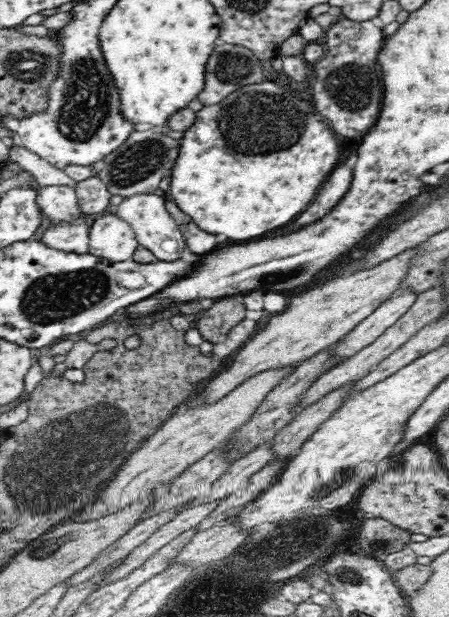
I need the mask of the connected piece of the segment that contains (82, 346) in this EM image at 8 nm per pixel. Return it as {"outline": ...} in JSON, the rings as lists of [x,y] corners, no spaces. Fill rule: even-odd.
{"outline":[[[85,339],[75,341],[71,351],[67,353],[65,361],[56,363],[54,369],[47,375],[56,376],[63,374],[67,369],[82,369],[96,352],[112,350],[116,348],[118,341],[115,339],[103,339],[101,343],[89,343]]]}

